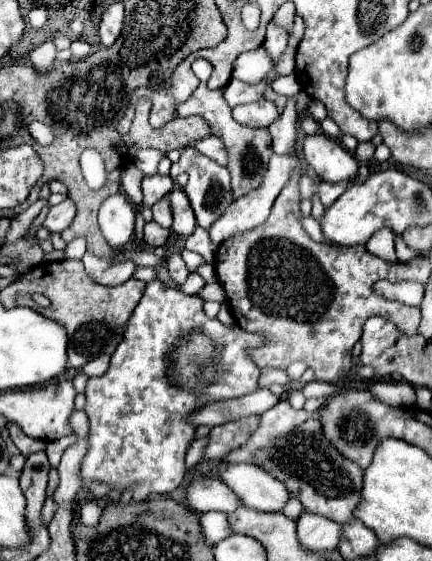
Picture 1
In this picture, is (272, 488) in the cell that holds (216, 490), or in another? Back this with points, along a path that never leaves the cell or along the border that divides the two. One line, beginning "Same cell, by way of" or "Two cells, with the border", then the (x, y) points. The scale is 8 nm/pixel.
Two cells, with the border (219, 478), (224, 483), (226, 483), (226, 485), (230, 487), (230, 489), (240, 498), (240, 501), (243, 503), (243, 506)

